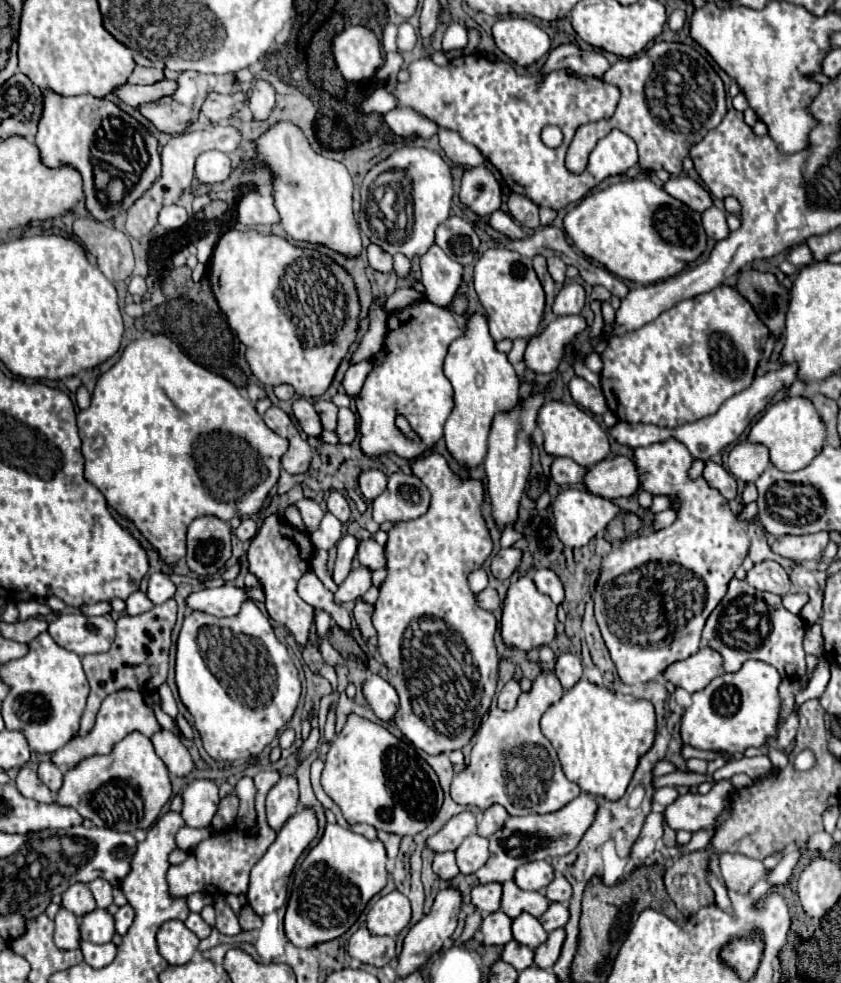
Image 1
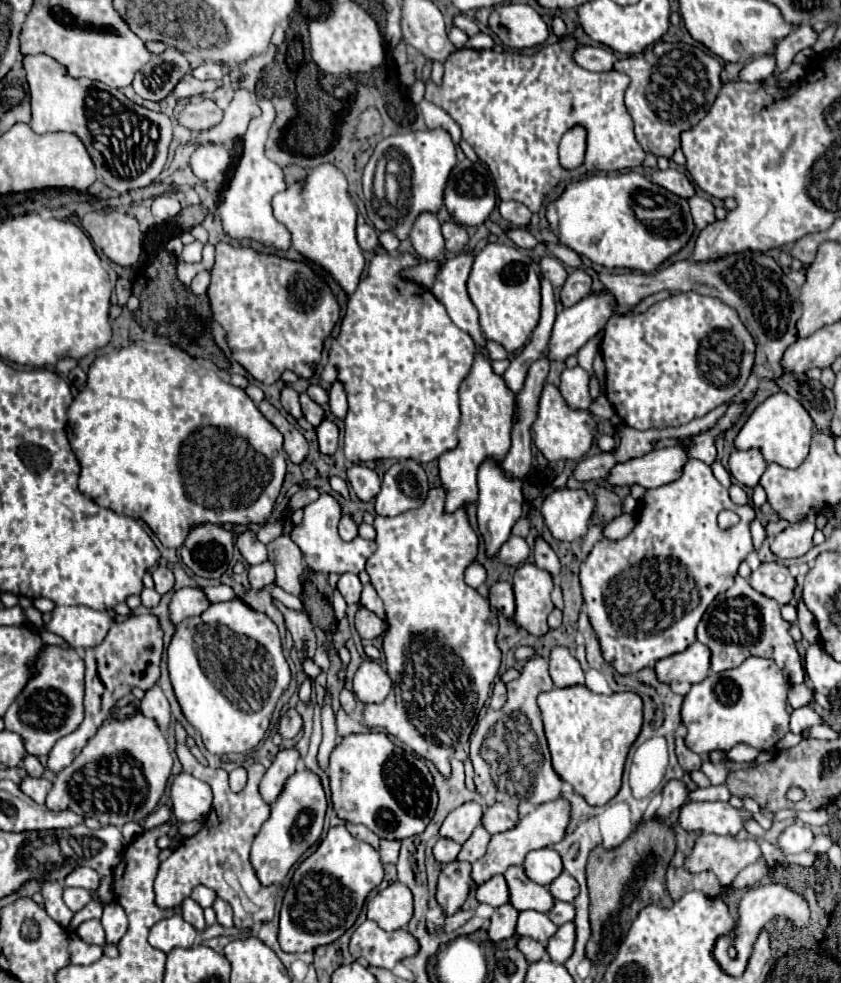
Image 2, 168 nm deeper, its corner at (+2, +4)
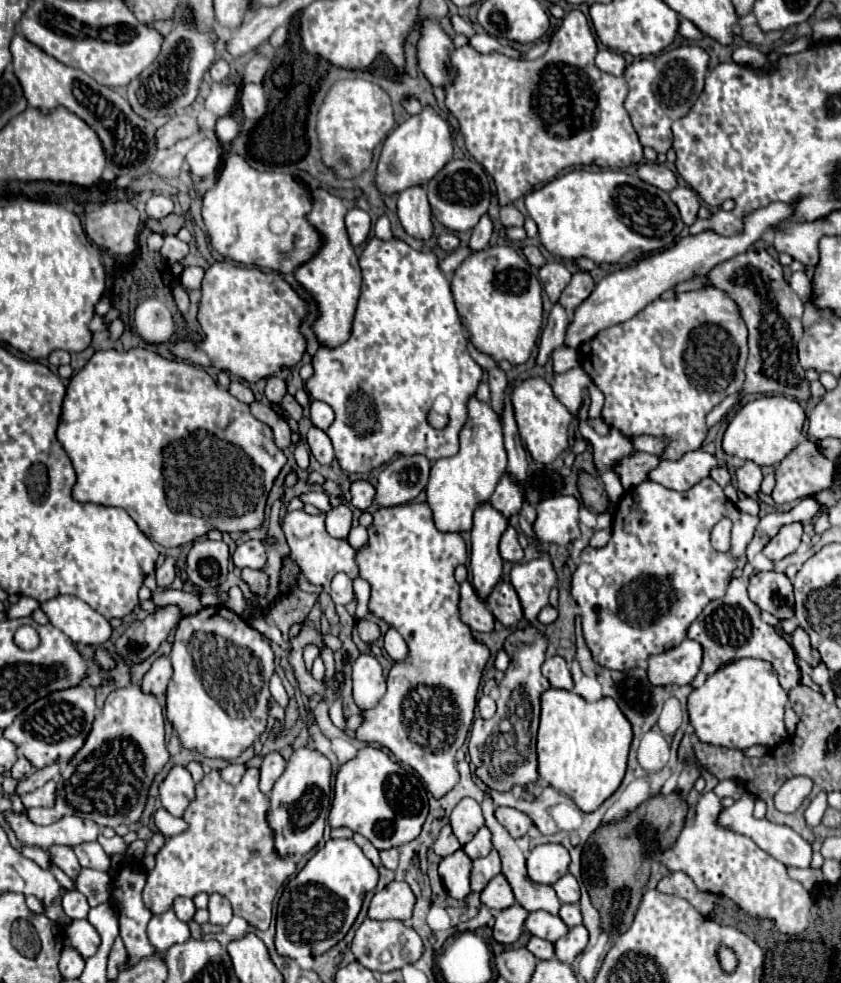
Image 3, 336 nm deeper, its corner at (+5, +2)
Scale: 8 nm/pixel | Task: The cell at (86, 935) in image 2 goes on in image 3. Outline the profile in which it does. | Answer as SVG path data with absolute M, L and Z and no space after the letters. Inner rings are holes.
M72 920L66 930L66 942L74 946L82 958L90 958L96 952L96 946L100 946L100 934L88 920Z

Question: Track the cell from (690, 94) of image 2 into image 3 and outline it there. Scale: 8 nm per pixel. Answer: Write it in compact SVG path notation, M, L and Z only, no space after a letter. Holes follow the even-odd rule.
M678 46L664 50L656 56L634 60L626 66L624 78L630 86L624 108L630 114L632 126L642 146L650 146L656 152L668 152L672 148L672 124L684 118L704 90L708 76L710 56L700 46Z

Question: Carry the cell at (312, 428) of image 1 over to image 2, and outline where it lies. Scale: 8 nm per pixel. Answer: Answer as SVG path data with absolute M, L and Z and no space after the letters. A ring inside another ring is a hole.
M283 386L281 390L281 406L285 412L289 412L293 418L301 418L301 406L299 406L299 396L291 386Z

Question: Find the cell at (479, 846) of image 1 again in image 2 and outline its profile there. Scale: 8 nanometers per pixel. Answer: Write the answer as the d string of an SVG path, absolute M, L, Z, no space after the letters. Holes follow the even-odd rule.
M477 826L471 834L471 838L463 844L457 860L467 860L467 862L475 862L479 860L485 852L487 852L487 844L491 840L491 834L483 828L483 826Z

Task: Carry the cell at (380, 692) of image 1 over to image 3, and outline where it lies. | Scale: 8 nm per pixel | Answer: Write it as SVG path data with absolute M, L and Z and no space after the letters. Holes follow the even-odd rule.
M360 654L360 658L352 666L354 680L354 702L360 710L372 708L386 694L386 680L382 674L382 666L374 656Z

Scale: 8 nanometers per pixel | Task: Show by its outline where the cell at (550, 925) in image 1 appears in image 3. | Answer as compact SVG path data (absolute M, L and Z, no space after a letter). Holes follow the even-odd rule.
M562 904L562 908L560 908L560 914L558 914L558 916L562 918L562 922L564 922L568 928L578 926L578 924L582 922L582 914L580 914L578 904Z

